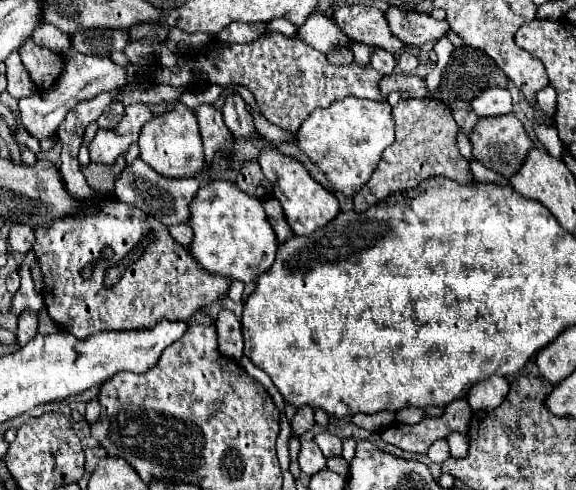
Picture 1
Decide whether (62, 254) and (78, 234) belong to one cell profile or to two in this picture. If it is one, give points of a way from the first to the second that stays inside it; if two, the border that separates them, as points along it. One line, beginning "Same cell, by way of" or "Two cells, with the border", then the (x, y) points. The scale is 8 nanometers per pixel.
Same cell, by way of (69, 243)

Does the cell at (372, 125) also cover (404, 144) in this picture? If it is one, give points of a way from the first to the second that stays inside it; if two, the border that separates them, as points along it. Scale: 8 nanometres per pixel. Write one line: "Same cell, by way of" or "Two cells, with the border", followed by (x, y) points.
Two cells, with the border (352, 198), (357, 189), (362, 187), (372, 176), (372, 172), (374, 172), (382, 157), (382, 152), (390, 144), (394, 143), (395, 128), (391, 107)

